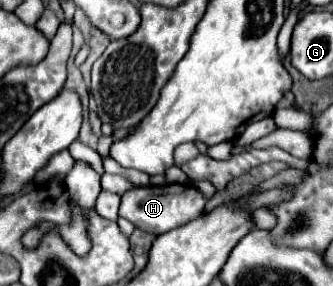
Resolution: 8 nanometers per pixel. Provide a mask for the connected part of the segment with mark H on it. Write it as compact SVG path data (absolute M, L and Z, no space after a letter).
M172 183L166 187L138 187L138 189L128 191L128 195L122 197L120 217L128 219L130 223L134 223L142 231L160 235L160 233L172 231L172 229L186 225L188 221L200 217L204 213L206 201L208 199L194 185Z

